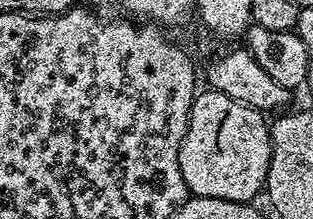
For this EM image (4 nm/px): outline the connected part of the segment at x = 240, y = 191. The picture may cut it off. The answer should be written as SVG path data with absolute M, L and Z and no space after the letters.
M206 89L191 103L191 116L186 116L185 124L187 126L187 132L183 137L183 144L179 150L179 164L181 165L181 177L185 177L185 185L188 192L192 196L201 199L224 199L225 201L233 201L234 203L251 203L254 200L254 195L264 190L267 173L269 171L269 161L271 160L271 128L268 120L266 119L264 112L255 111L252 107L247 107L244 103L238 103L233 101L229 97L225 97L220 91L214 89Z

